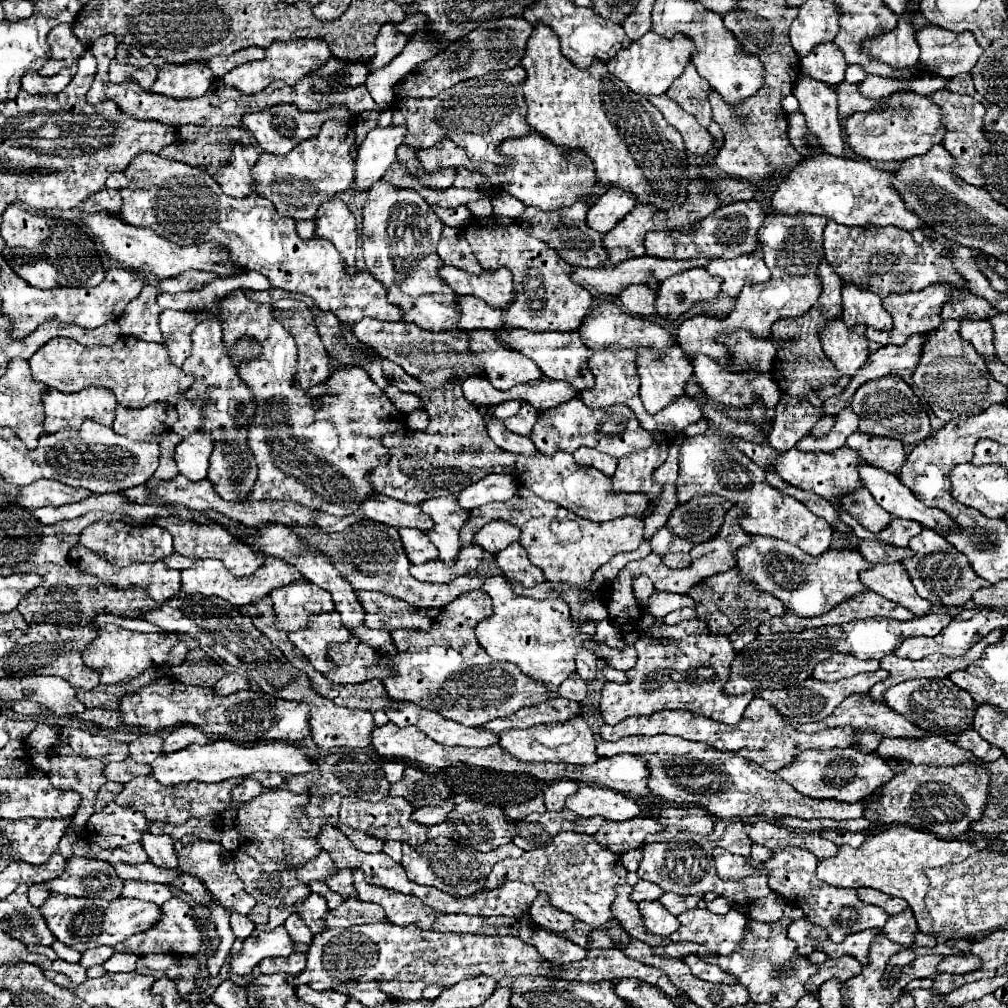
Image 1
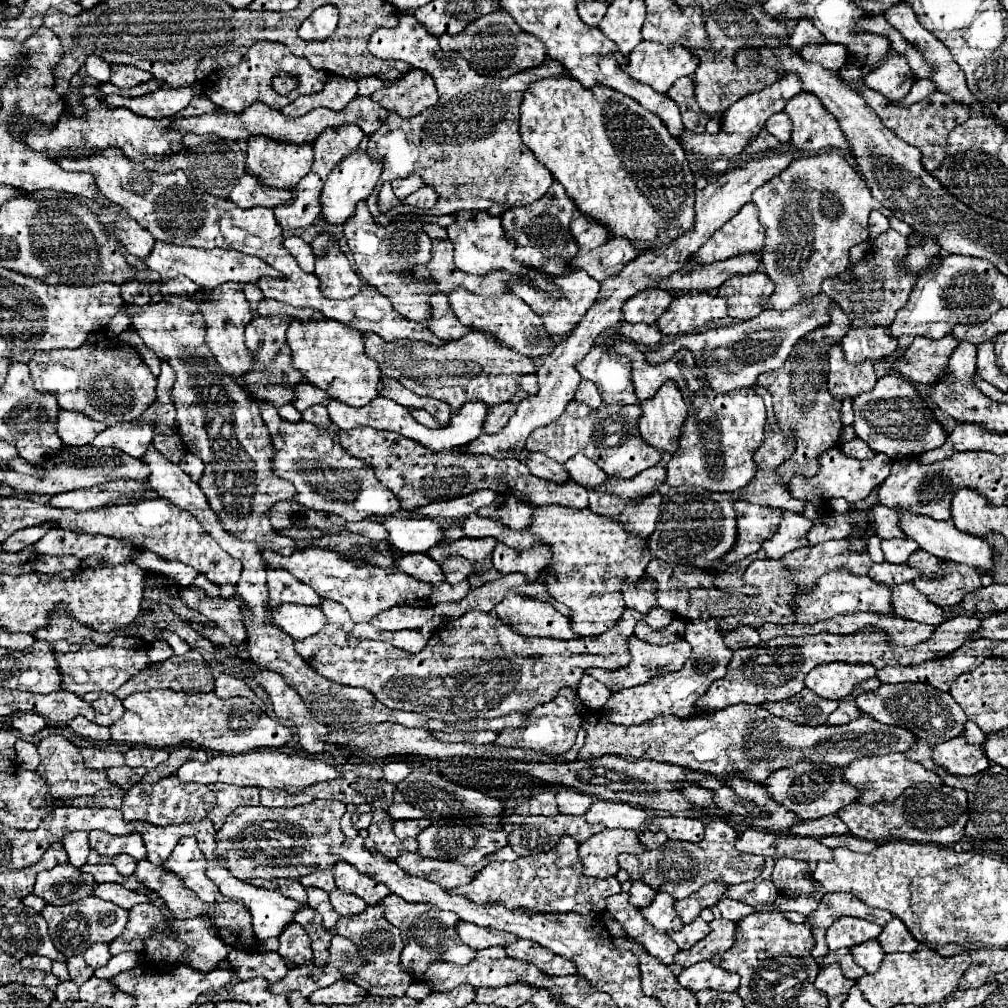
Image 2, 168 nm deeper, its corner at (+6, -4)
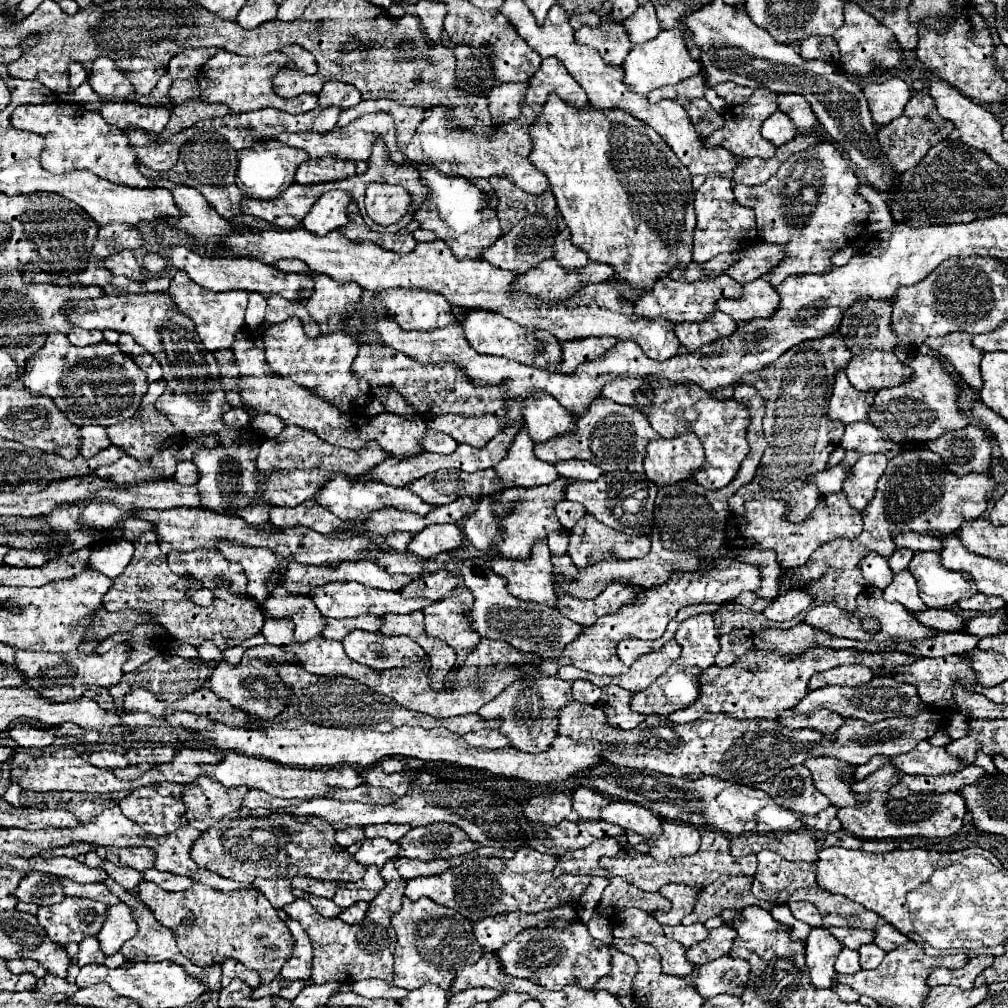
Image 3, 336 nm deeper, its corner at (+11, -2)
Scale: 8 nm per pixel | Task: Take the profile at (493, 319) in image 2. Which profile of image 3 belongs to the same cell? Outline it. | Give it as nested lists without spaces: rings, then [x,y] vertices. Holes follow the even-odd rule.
[[[472,309],[468,311],[468,315],[462,321],[466,339],[470,341],[470,345],[480,353],[480,355],[498,355],[498,357],[506,357],[506,359],[514,359],[522,365],[530,365],[530,367],[538,367],[538,369],[546,369],[546,371],[556,371],[556,367],[562,361],[562,349],[560,343],[556,343],[556,339],[552,339],[550,333],[546,331],[538,331],[538,333],[528,333],[524,327],[520,327],[518,323],[506,319],[500,313],[490,313],[490,311],[482,311],[482,309]]]

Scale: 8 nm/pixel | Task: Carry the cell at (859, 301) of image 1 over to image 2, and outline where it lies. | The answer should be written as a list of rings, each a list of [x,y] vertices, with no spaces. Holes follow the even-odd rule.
[[[881,325],[871,327],[849,327],[847,335],[841,341],[843,353],[849,363],[861,363],[865,359],[877,361],[881,357],[891,355],[897,349],[897,343],[887,329]]]

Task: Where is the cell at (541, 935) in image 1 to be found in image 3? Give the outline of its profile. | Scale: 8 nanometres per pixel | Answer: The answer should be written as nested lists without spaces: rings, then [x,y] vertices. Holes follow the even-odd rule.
[[[570,923],[566,929],[554,927],[534,927],[518,933],[512,941],[508,941],[498,951],[498,959],[504,969],[512,977],[530,979],[536,985],[542,985],[550,991],[560,991],[566,985],[578,985],[582,989],[590,989],[602,977],[610,975],[610,947],[598,939],[594,939],[586,924]]]

